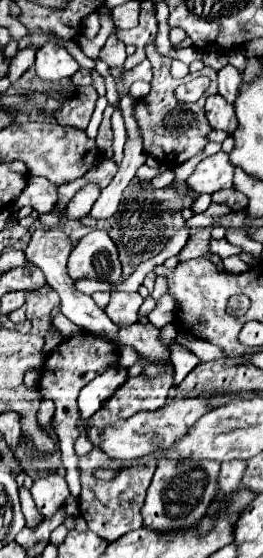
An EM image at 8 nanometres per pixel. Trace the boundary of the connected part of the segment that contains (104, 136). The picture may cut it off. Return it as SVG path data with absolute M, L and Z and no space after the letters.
M107 105L105 113L103 113L103 123L99 127L99 135L95 139L97 147L101 149L101 153L105 153L105 157L113 155L113 149L111 149L111 143L113 143L113 131L111 131L111 115L115 113L115 109L119 107L113 107L113 105Z

